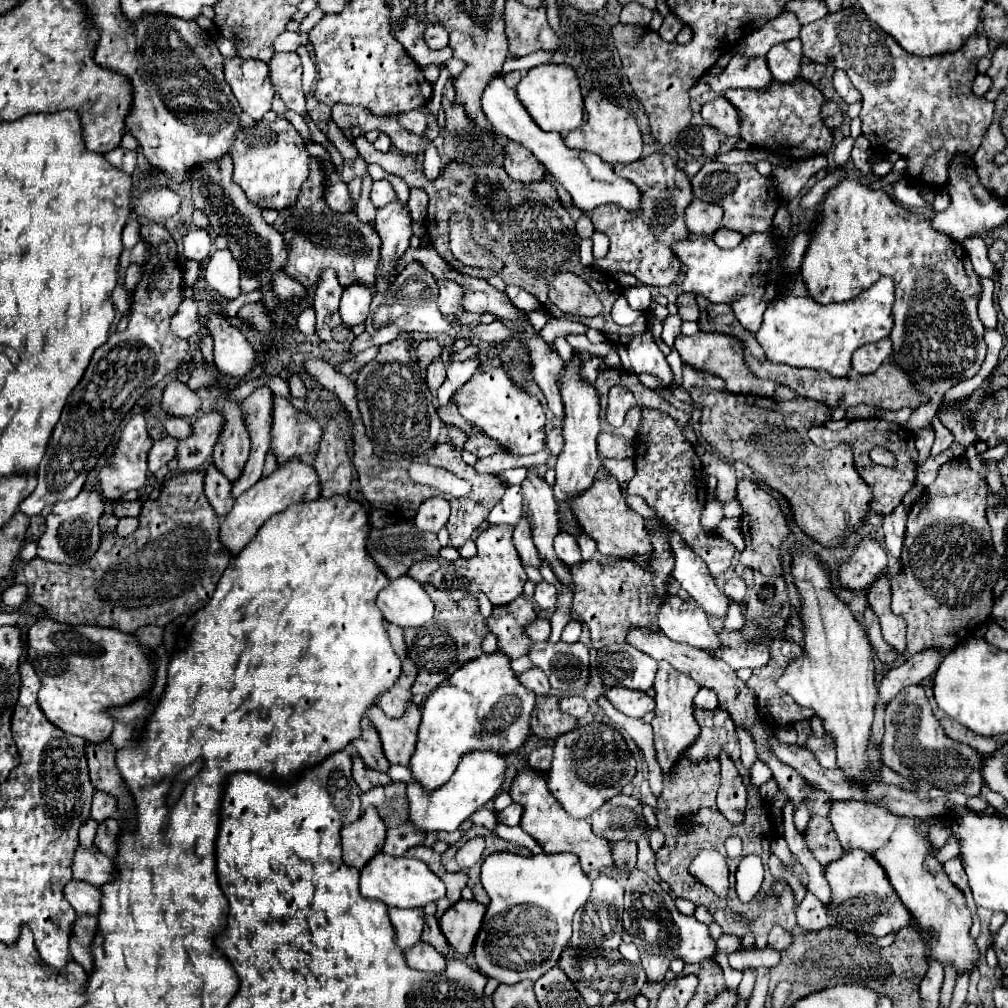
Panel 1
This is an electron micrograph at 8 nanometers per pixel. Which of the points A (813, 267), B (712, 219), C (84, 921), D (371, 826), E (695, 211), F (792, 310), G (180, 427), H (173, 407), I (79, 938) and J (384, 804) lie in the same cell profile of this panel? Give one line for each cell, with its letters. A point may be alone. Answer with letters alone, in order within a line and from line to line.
A
B E
C I
D
F
G
H
J

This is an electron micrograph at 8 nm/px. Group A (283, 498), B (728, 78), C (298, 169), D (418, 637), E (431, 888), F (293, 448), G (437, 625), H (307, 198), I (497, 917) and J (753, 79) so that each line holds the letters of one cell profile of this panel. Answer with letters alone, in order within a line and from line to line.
A
B J
C
D G
E
F
H
I

